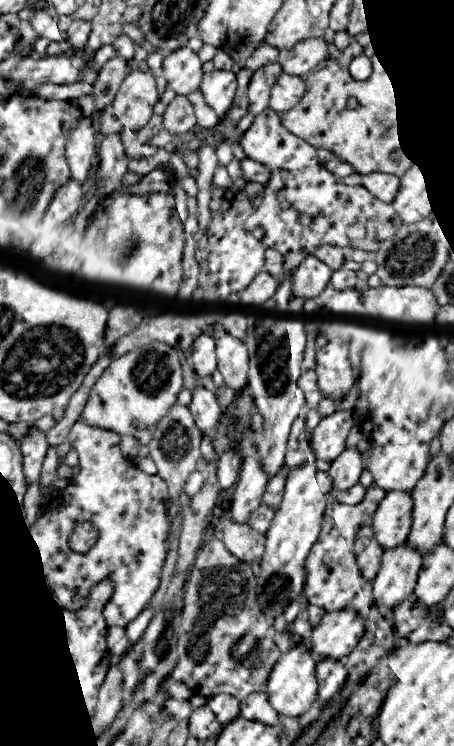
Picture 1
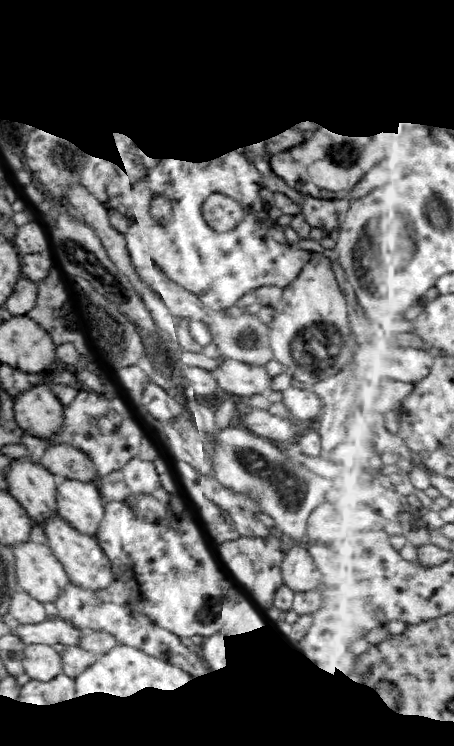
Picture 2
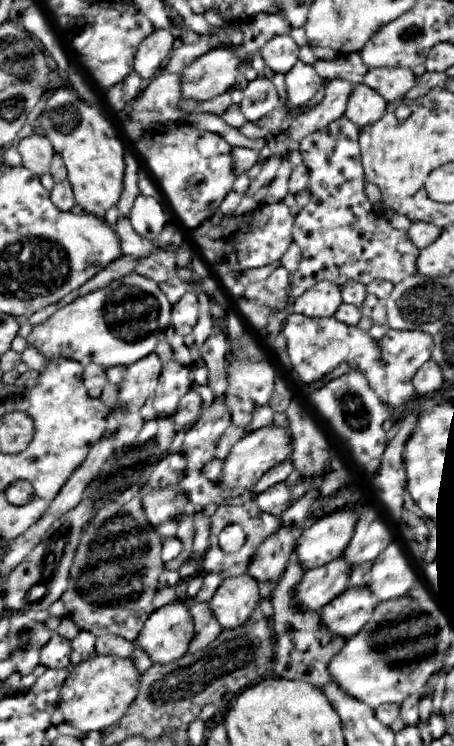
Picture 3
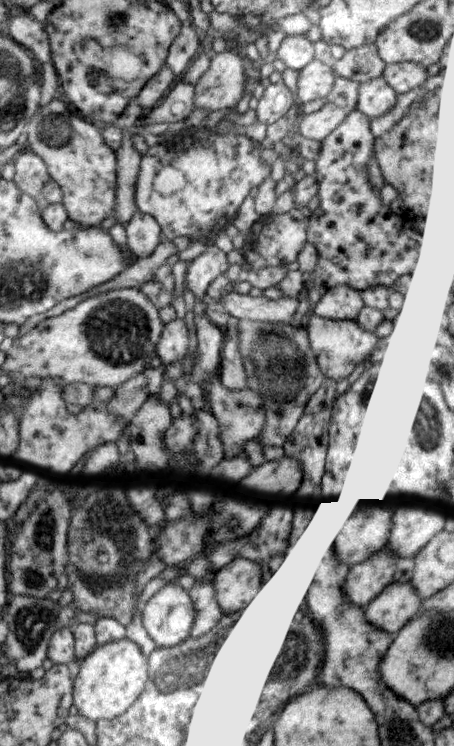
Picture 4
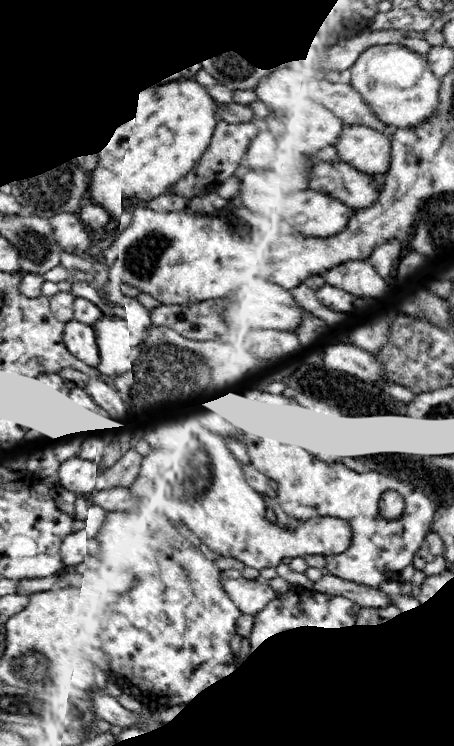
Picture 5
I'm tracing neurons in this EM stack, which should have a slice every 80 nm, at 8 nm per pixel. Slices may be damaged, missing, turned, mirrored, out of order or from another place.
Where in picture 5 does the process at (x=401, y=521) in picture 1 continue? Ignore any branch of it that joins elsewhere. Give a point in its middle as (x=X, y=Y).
(x=312, y=214)

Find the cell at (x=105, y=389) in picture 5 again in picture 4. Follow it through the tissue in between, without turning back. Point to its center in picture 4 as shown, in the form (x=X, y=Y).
(x=237, y=306)

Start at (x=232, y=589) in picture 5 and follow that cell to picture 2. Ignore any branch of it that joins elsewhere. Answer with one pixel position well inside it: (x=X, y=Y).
(x=328, y=213)

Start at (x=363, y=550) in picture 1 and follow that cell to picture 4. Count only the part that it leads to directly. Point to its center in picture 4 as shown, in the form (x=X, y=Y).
(x=271, y=537)

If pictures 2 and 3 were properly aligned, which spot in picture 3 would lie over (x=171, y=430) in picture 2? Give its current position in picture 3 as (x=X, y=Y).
(x=205, y=443)

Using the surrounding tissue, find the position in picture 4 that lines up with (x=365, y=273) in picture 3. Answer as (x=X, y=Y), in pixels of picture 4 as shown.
(x=387, y=273)

